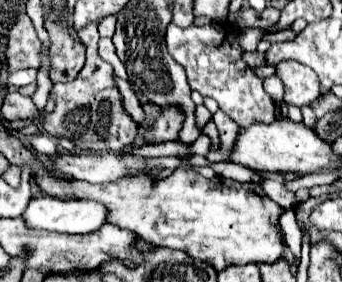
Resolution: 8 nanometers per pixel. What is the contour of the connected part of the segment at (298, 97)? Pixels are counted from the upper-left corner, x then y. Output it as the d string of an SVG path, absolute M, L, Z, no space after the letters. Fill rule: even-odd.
M280 62L276 76L284 84L284 102L290 106L310 106L310 102L320 96L318 76L300 62Z

